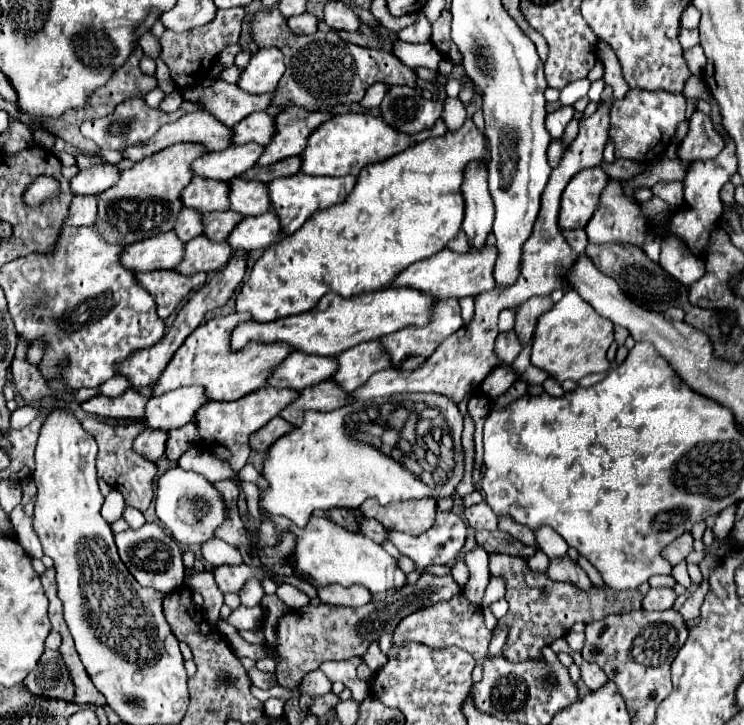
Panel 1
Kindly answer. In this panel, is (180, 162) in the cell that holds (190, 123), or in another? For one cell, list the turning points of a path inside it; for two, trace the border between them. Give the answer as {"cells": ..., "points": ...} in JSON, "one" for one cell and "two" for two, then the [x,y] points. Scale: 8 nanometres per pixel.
{"cells":"two","points":[[134,163],[143,161],[150,155],[163,151],[166,147],[180,143],[200,144],[205,147],[207,152]]}

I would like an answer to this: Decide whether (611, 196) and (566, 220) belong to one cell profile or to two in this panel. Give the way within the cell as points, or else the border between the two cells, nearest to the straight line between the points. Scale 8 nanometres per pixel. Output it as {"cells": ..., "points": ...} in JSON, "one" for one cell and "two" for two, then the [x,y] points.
{"cells":"two","points":[[585,228],[599,207],[601,192],[611,180]]}

